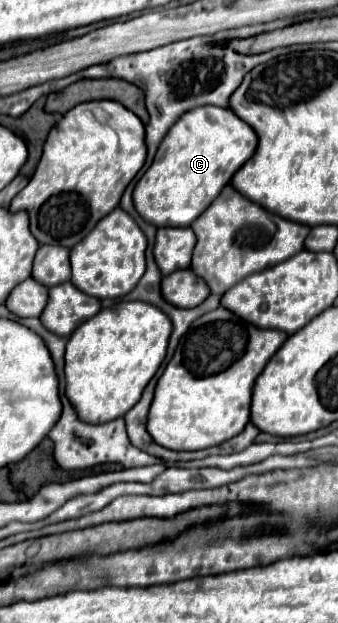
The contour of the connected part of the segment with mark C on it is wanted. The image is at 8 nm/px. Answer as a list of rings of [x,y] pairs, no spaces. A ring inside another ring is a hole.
[[[203,106],[185,112],[169,128],[155,154],[153,164],[135,184],[135,210],[145,222],[157,228],[191,226],[191,222],[203,214],[203,210],[229,184],[233,172],[237,172],[253,156],[255,148],[257,134],[229,108]]]

